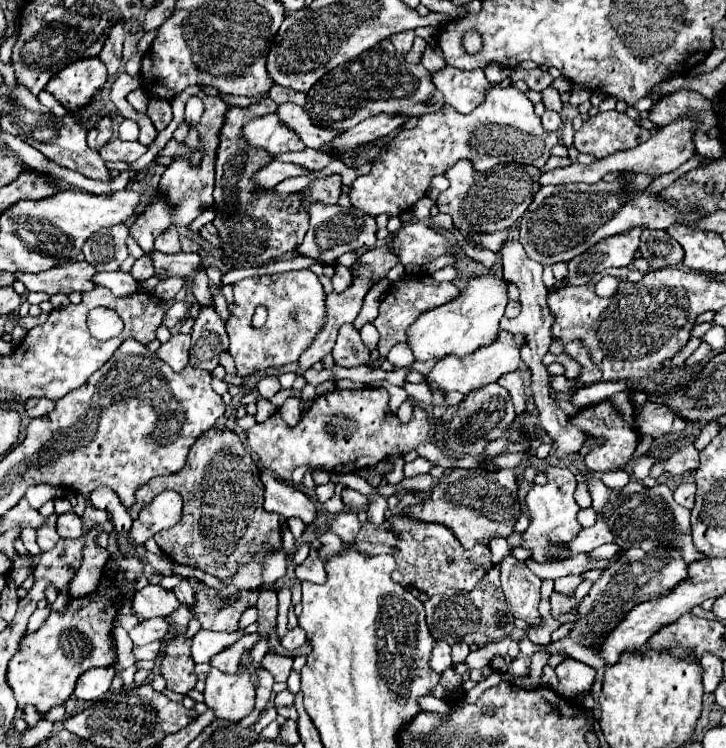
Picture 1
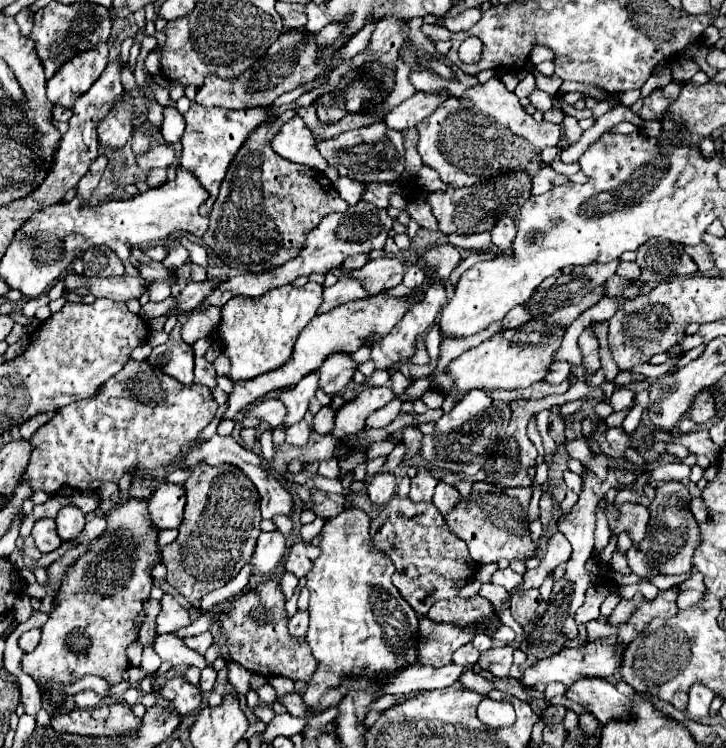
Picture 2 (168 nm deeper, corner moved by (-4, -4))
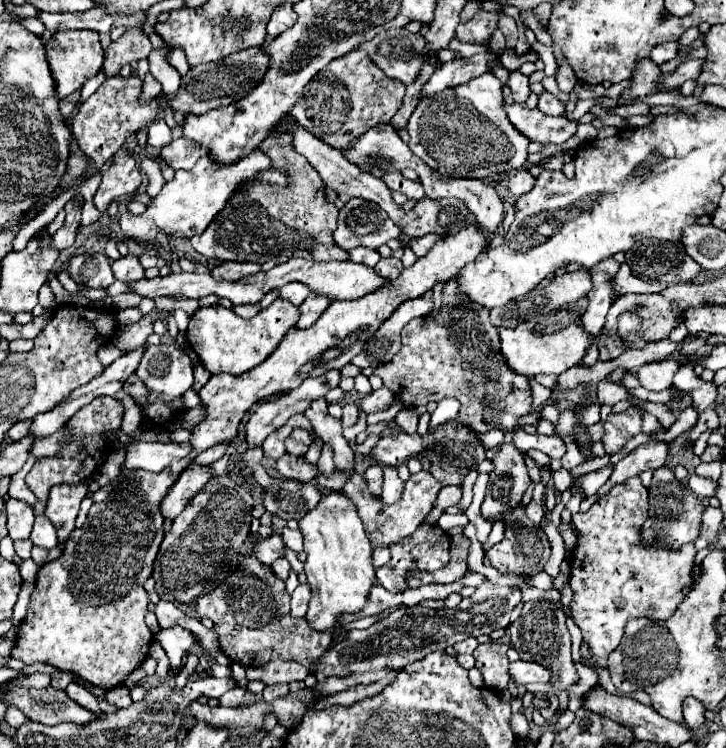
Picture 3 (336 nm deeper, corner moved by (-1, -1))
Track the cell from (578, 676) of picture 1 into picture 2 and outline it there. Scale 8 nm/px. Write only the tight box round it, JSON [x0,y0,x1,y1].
[565,678,631,724]

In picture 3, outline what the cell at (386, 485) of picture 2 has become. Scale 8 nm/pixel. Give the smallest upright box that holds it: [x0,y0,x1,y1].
[364,465,382,497]

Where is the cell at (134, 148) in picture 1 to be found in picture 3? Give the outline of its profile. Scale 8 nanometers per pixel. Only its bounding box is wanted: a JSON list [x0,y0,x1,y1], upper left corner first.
[160,137,208,169]

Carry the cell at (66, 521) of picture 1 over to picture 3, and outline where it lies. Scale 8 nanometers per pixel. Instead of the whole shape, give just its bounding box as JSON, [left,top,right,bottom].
[44,481,88,543]

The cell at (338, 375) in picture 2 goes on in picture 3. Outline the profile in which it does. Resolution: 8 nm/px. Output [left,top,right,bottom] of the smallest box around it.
[246,369,340,449]

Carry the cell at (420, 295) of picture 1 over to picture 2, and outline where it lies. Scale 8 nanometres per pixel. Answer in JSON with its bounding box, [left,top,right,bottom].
[371,282,447,370]

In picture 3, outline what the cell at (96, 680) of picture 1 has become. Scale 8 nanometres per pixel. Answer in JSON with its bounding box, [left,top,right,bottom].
[66,683,100,713]

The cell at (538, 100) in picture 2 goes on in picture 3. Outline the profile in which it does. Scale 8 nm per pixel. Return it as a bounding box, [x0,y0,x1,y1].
[508,71,530,101]

